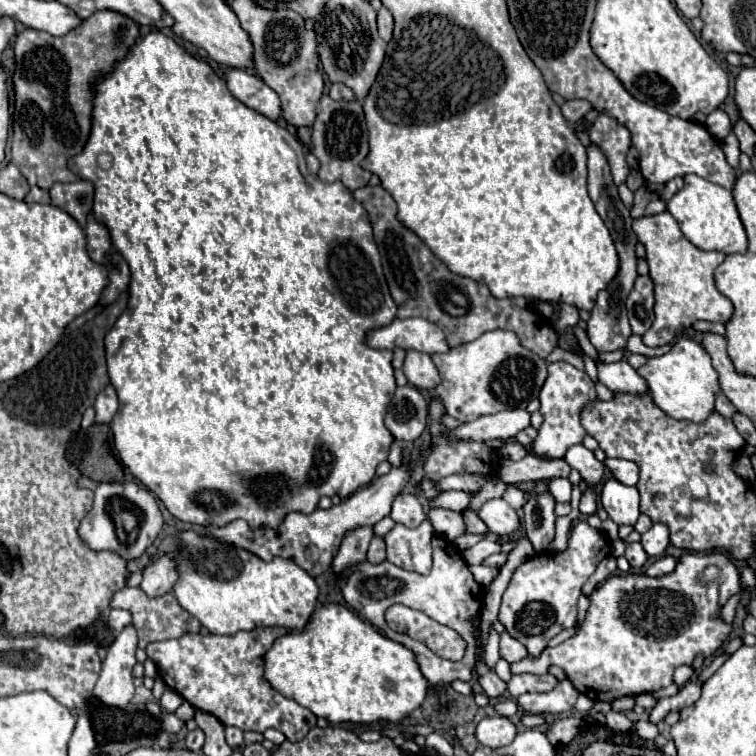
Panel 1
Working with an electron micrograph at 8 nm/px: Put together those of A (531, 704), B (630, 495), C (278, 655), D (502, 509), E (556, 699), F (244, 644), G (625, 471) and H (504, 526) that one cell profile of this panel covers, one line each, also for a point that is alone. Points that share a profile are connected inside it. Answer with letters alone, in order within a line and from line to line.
A E
B
C
D H
F
G

